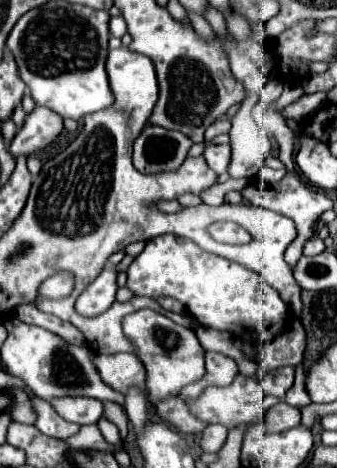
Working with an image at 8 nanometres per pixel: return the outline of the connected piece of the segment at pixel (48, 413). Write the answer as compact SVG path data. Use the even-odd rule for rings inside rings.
M34 400L34 408L38 412L38 420L36 420L36 428L42 432L42 434L48 434L48 436L54 436L54 438L60 438L60 440L66 440L70 436L74 436L80 426L78 424L72 424L72 422L66 422L64 418L60 418L54 408L44 402L44 400Z

